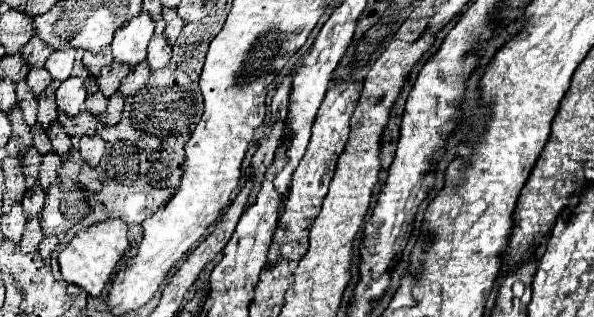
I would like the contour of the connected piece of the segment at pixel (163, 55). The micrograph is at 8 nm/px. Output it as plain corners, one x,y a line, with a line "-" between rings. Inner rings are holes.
164,36
152,38
150,44
148,44
148,66
150,66
150,70
160,70
160,68
164,68
164,66
168,64
170,56
172,56
170,52
172,52
172,48
170,48
170,44
166,42

